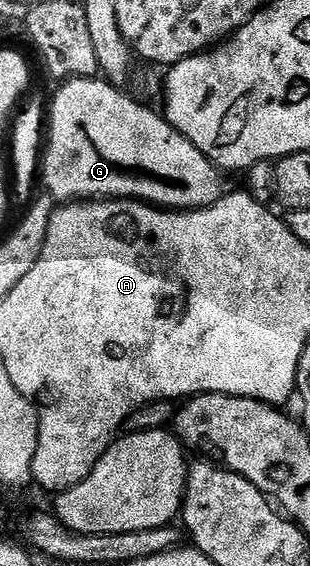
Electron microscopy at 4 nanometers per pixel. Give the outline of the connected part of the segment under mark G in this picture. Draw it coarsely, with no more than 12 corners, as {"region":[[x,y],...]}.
{"region":[[101,77],[58,87],[54,200],[221,200],[222,172]]}

